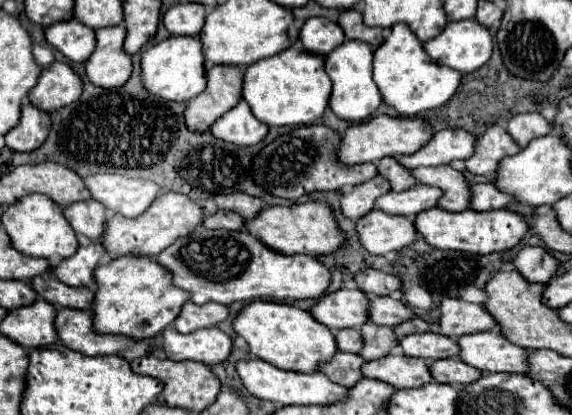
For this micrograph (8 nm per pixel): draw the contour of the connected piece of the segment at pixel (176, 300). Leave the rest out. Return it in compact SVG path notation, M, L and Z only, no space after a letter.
M119 257L105 261L93 271L97 289L93 299L93 329L103 335L125 335L135 341L145 341L169 327L183 303L189 301L187 293L175 289L167 281L167 273L147 257Z

